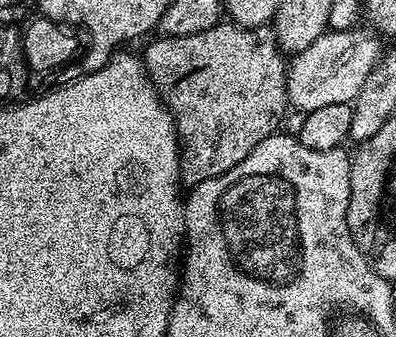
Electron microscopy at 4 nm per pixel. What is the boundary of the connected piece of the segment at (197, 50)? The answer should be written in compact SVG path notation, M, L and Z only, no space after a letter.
M223 20L208 28L208 32L196 32L196 36L158 36L155 39L155 42L147 44L144 53L146 73L174 118L182 155L182 182L193 188L204 180L212 180L236 168L236 164L240 164L256 144L281 127L278 125L288 111L288 58L269 25L248 28Z

